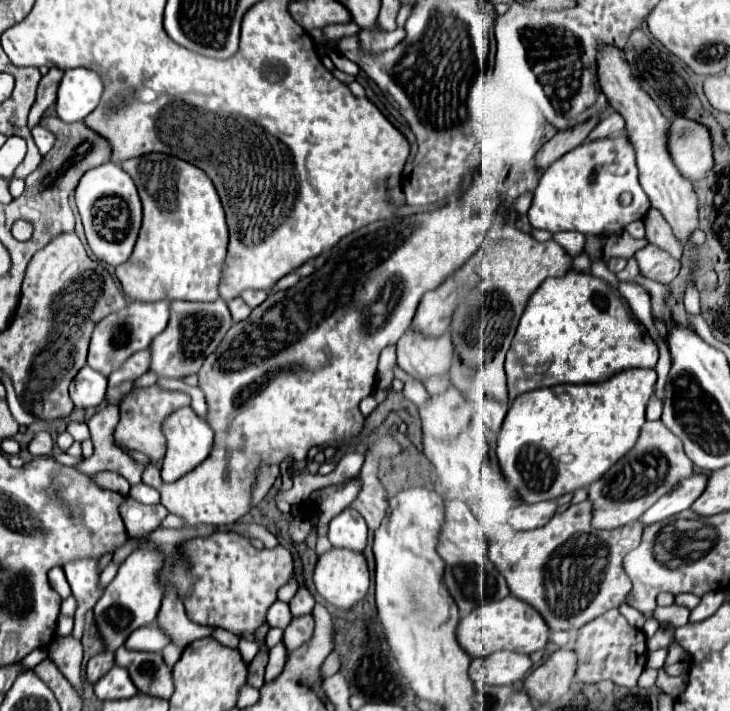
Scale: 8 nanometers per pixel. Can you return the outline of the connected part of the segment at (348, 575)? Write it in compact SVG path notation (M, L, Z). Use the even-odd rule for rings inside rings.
M332 547L330 551L318 555L318 563L314 571L314 585L326 603L334 605L340 611L350 609L354 603L362 601L364 595L368 593L370 575L368 575L368 563L366 563L364 553L352 553L352 549Z

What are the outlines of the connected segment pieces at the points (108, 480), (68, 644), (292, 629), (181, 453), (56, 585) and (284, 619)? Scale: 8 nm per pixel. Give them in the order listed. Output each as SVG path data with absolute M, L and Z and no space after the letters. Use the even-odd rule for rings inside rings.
M104 471L104 473L94 475L94 481L96 481L100 487L106 487L106 489L116 491L116 493L122 493L122 495L128 495L128 491L130 491L130 483L128 483L122 475L118 475L118 473Z
M56 635L48 647L48 657L56 663L56 667L66 675L66 679L76 687L82 695L80 687L80 665L82 665L82 643L72 635L60 637Z
M312 613L308 617L296 617L296 621L292 621L284 629L284 643L286 643L288 651L294 651L304 641L308 641L312 637L312 631L314 631L314 617L312 617Z
M192 407L178 409L170 417L166 417L164 425L162 425L162 433L166 437L166 455L164 455L164 463L162 463L162 479L166 483L180 479L182 475L192 471L196 465L200 465L210 455L214 433L212 433L210 425L206 423L206 419L200 419L192 411Z
M54 567L54 569L48 573L48 581L50 581L52 589L54 589L62 599L66 599L66 597L70 595L70 585L68 585L68 581L66 581L66 577L64 577L62 567Z
M276 601L276 603L274 603L270 609L268 609L266 621L270 623L270 627L280 627L280 629L284 629L284 627L286 627L286 625L292 621L292 613L290 613L288 603Z

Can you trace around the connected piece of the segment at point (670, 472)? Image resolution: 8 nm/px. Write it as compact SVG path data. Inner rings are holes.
M646 421L632 453L626 453L602 479L588 487L588 499L594 505L592 525L596 529L618 529L634 523L650 505L692 473L692 461L686 457L682 441L662 421Z

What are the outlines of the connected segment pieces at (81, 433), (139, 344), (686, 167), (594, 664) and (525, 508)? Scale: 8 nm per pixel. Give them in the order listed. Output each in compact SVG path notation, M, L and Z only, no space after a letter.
M68 423L68 433L76 439L76 441L86 441L90 439L90 431L86 423Z
M128 301L128 305L120 313L108 315L104 321L100 321L92 333L90 341L90 353L88 353L88 365L96 369L98 373L104 373L110 377L112 371L120 369L124 361L142 349L148 349L152 339L160 335L168 325L168 307L170 301L156 301L156 303L140 303L140 301Z
M676 117L670 127L668 147L674 157L676 167L690 181L698 181L706 177L712 169L712 139L704 125Z
M618 609L606 611L596 617L576 633L576 653L578 653L578 671L576 681L598 683L604 679L614 681L622 687L636 687L640 673L646 667L646 637L640 629L632 627Z
M538 501L532 505L518 505L516 509L512 509L510 515L510 525L518 531L526 531L526 529L536 529L536 527L544 527L550 517L556 511L556 501Z

